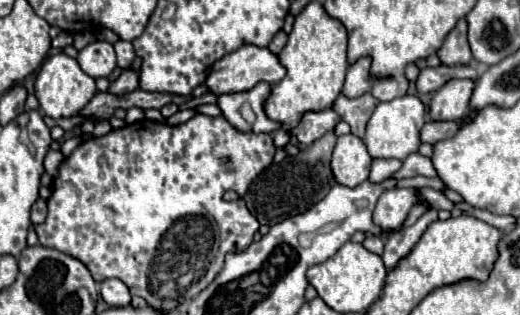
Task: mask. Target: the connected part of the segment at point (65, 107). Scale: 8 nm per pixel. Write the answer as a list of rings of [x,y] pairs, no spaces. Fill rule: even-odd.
[[[63,52],[47,58],[35,80],[35,96],[41,104],[43,114],[47,114],[51,118],[69,118],[69,116],[79,114],[95,94],[97,94],[95,78],[87,76],[81,70],[79,62]]]

